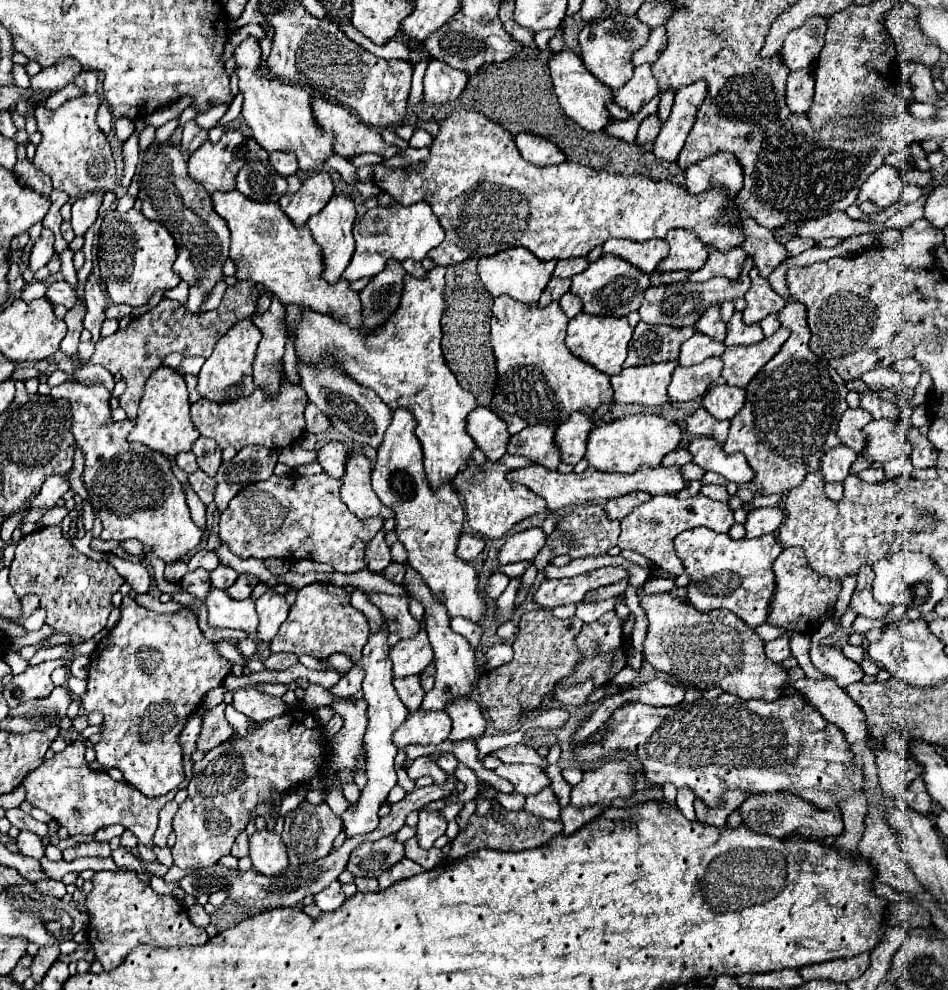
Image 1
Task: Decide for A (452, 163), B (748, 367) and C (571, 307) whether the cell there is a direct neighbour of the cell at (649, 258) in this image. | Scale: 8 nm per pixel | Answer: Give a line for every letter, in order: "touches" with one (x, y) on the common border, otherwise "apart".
A: touches (632, 239)
B: apart
C: apart

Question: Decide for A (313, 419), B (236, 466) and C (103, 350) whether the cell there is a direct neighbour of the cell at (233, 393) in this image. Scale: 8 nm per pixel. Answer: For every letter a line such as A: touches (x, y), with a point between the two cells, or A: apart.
A: apart
B: apart
C: touches (224, 333)

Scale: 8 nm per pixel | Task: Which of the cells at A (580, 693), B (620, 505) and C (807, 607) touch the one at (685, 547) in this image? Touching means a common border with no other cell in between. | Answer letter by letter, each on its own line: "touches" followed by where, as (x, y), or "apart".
A: apart
B: apart
C: touches (774, 584)

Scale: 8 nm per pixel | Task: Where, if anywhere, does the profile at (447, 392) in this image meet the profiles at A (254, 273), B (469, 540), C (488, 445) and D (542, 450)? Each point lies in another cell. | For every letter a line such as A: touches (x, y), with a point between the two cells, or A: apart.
A: touches (331, 317)
B: apart
C: touches (466, 429)
D: apart

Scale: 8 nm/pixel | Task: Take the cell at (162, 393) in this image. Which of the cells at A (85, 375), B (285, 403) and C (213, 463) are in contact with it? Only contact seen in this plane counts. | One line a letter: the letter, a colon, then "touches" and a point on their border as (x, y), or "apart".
A: apart
B: touches (192, 420)
C: touches (194, 442)

